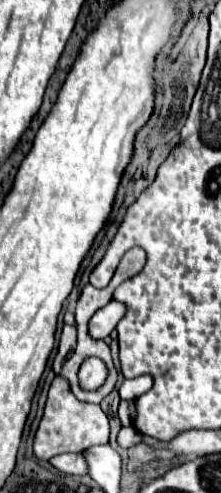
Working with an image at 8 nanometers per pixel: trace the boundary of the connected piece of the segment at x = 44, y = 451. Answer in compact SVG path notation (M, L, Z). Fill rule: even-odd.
M54 377L50 391L48 391L48 401L46 409L40 421L40 427L36 431L34 439L34 455L38 459L52 459L54 455L68 453L68 451L84 451L92 445L108 443L110 437L110 423L108 415L100 409L100 405L90 405L84 401L78 401L74 393L70 391L70 383L66 377Z

